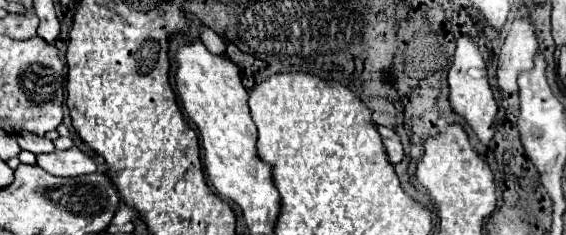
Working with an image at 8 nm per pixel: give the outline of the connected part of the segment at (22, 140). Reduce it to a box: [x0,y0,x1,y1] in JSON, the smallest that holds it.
[17,131,55,155]

